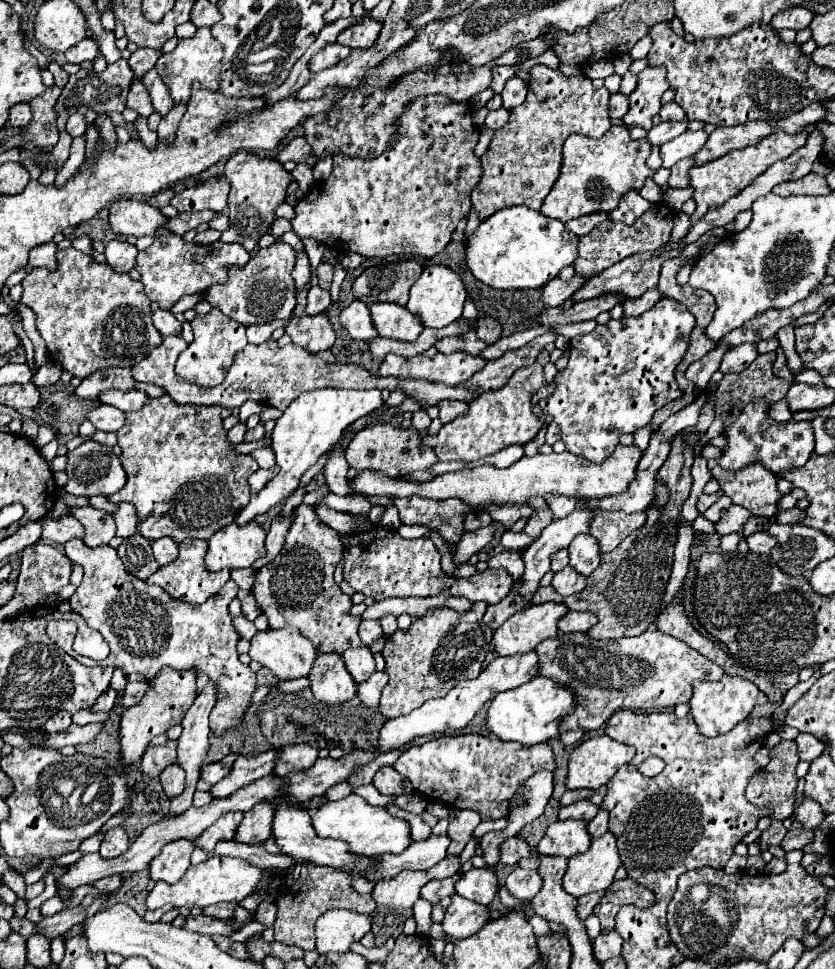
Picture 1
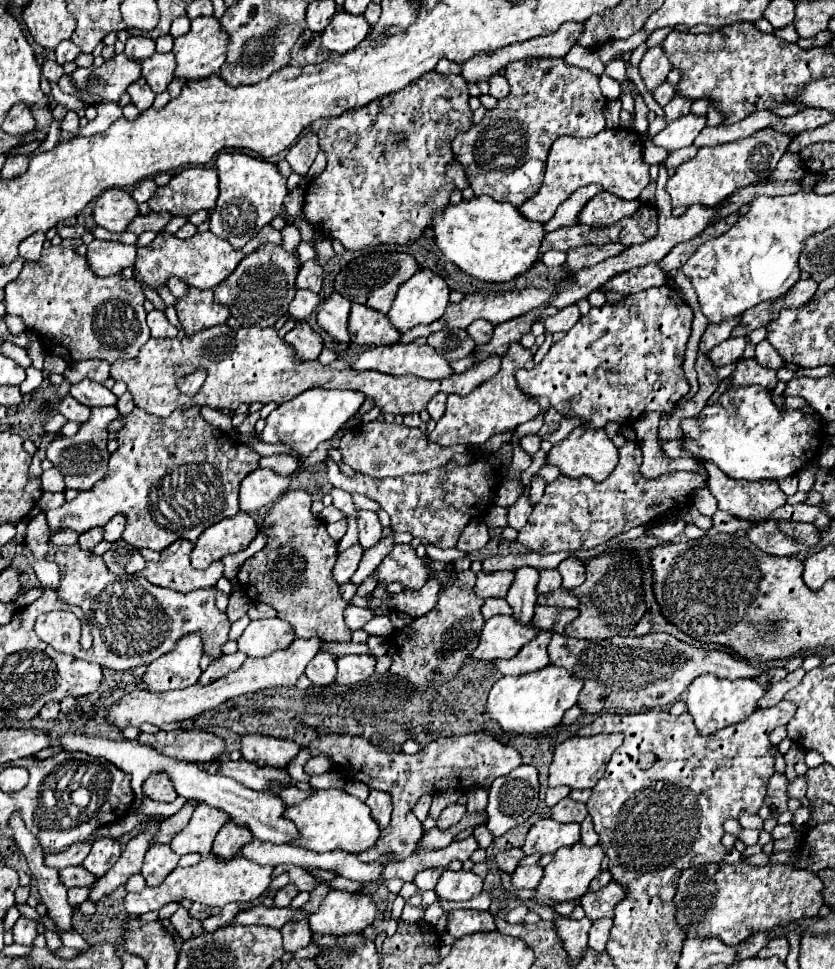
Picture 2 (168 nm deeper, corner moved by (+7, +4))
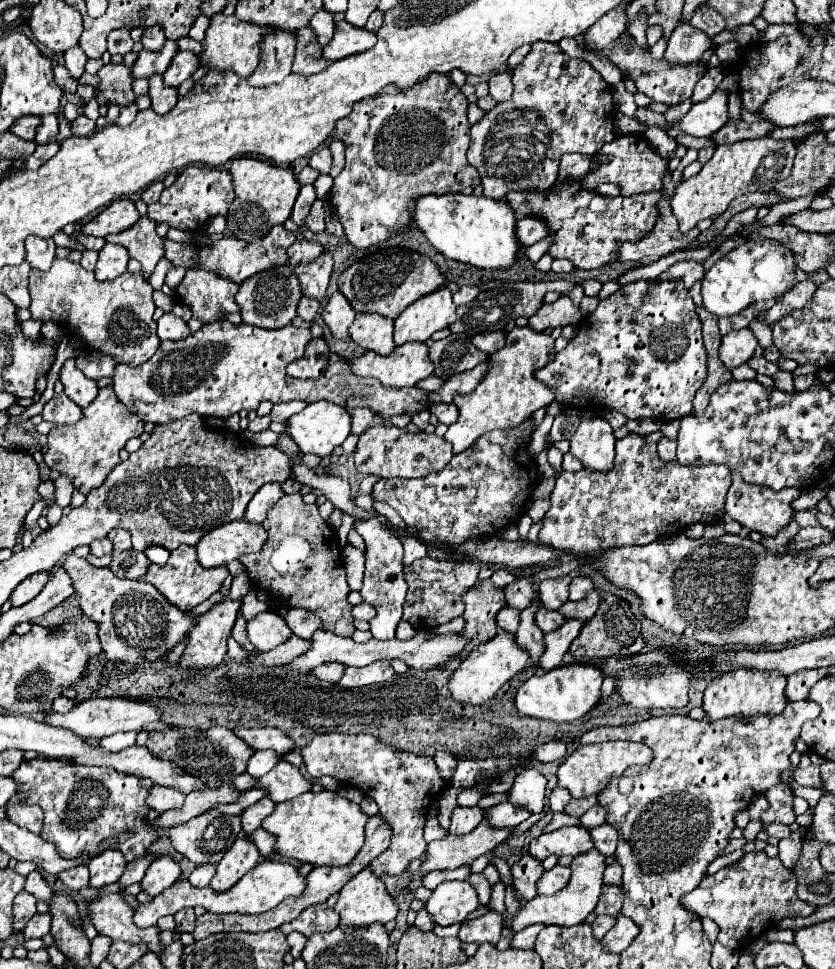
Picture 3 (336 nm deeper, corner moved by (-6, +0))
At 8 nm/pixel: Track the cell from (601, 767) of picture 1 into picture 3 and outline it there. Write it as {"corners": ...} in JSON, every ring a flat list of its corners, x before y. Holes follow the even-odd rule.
{"corners":[[637,742,585,744,585,746,579,746,571,756,563,760,563,764,557,770,557,780,559,780,559,786,567,788,573,798,585,798,591,794,599,794,605,788,605,784,611,778,621,776,625,768,633,764,649,764,651,760,653,760,651,748,645,744,637,744]]}

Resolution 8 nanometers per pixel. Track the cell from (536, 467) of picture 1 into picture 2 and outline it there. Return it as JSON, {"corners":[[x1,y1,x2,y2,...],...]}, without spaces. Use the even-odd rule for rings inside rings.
{"corners":[[574,428,564,442,552,446,552,450,546,454,546,464,558,466,564,476,568,476,568,478,588,476,596,482,606,480,612,474,612,470,616,468,618,460,620,460,618,448,606,436,606,432,604,430,590,430,590,428]]}

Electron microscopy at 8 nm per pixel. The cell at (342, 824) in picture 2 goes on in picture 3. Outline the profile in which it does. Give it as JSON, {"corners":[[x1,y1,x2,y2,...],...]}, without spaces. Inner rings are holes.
{"corners":[[307,792,289,802,275,804,275,810,263,820,261,828,275,836,277,854,309,862,315,866,345,866,365,842,367,816,357,804,337,792]]}

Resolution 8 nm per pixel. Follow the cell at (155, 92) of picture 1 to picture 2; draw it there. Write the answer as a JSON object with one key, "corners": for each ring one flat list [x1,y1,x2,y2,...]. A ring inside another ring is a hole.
{"corners":[[168,52,168,54,152,54,148,60,142,62,142,78,148,82,148,86,152,88,154,94,162,94,166,92,168,84,172,82,174,78,174,68,176,68,176,62,174,62,174,54]]}

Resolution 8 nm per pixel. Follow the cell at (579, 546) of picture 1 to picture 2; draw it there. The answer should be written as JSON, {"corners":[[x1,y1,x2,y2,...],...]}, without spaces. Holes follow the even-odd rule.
{"corners":[[568,556,560,562,558,572,562,574,562,588,576,588,584,582,584,562,576,556]]}

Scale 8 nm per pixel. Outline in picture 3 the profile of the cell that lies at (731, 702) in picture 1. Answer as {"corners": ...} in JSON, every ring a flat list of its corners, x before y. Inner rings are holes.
{"corners":[[737,668,733,672,719,674,709,682,703,696,703,710,711,722,727,716,755,716,755,714,775,714,787,704,785,696,787,678,781,672,761,672,755,668]]}

